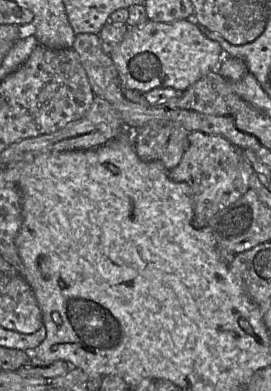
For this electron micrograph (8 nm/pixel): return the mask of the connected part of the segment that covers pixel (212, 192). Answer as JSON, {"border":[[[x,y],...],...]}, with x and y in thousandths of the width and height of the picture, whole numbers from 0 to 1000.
{"border":[[[734,335],[701,338],[694,348],[697,368],[664,414],[624,435],[624,455],[649,465],[686,465],[701,478],[716,512],[712,578],[727,586],[768,578],[779,560],[812,540],[867,519],[915,486],[919,473],[908,442],[889,427],[886,381],[863,373],[834,353],[760,343]]]}

